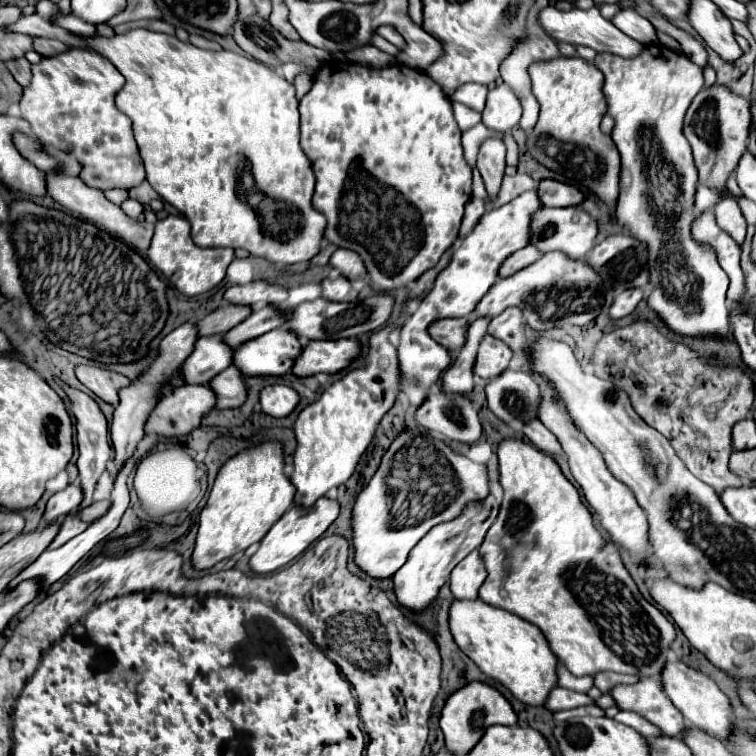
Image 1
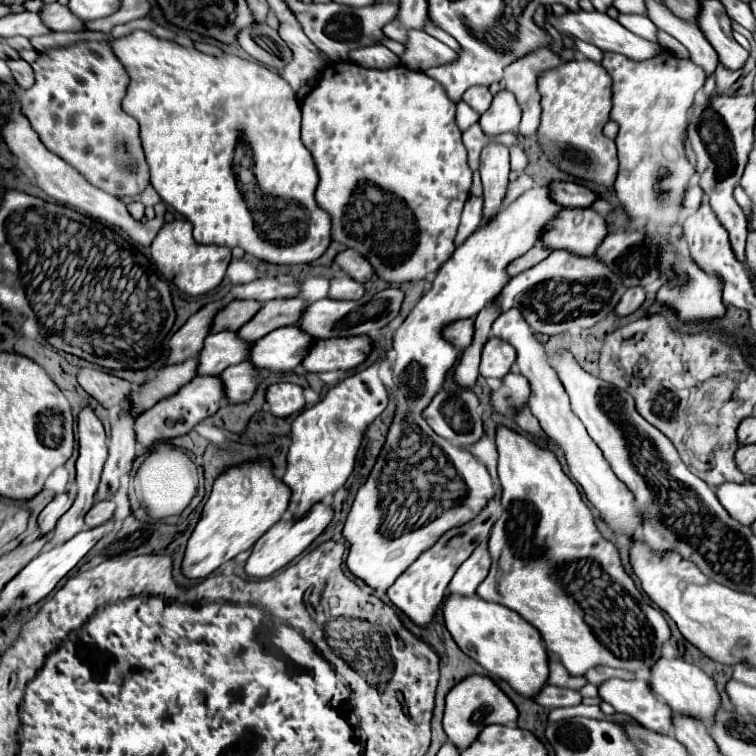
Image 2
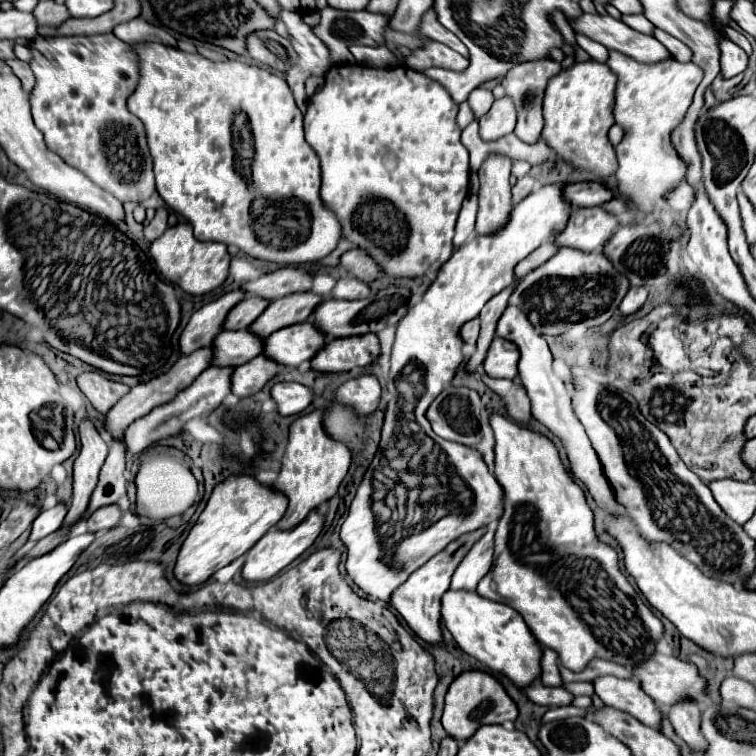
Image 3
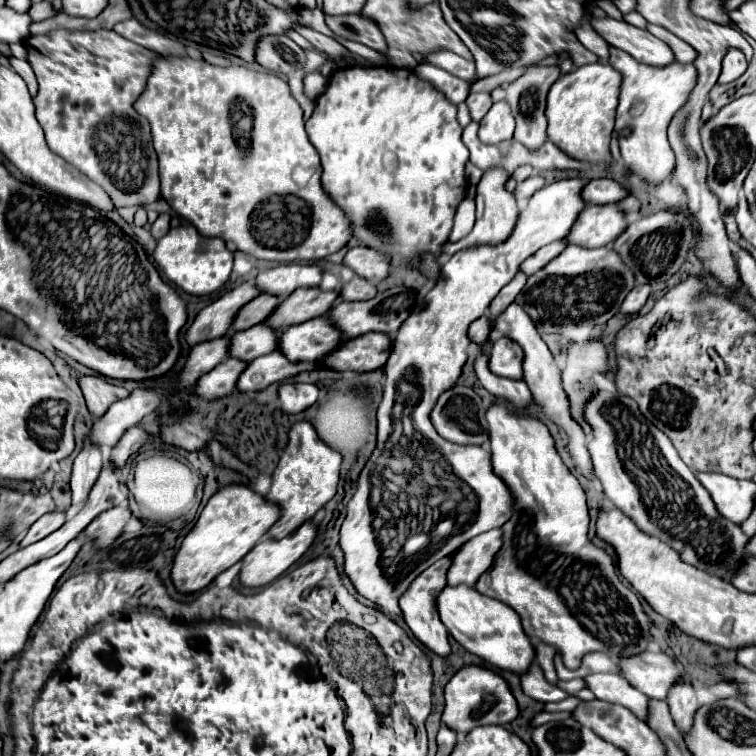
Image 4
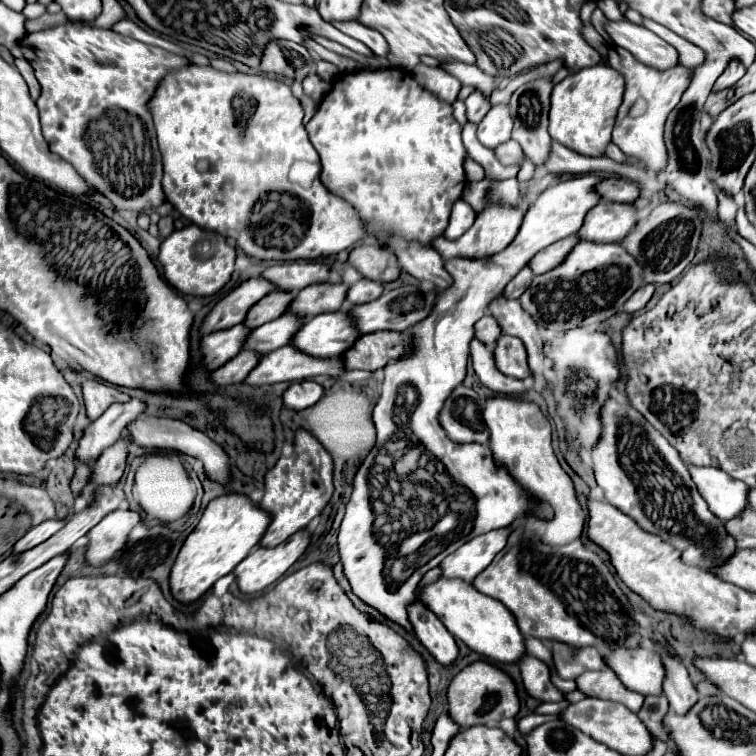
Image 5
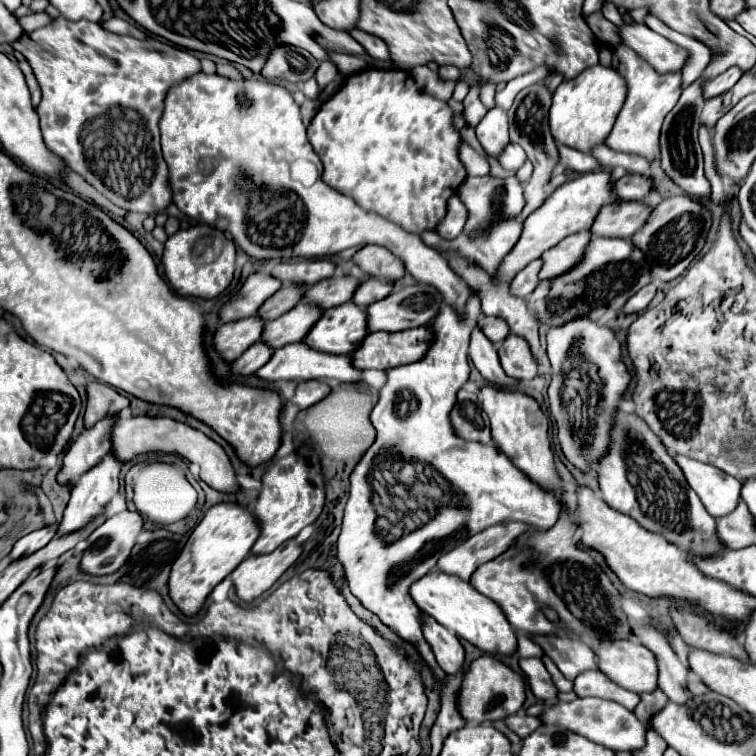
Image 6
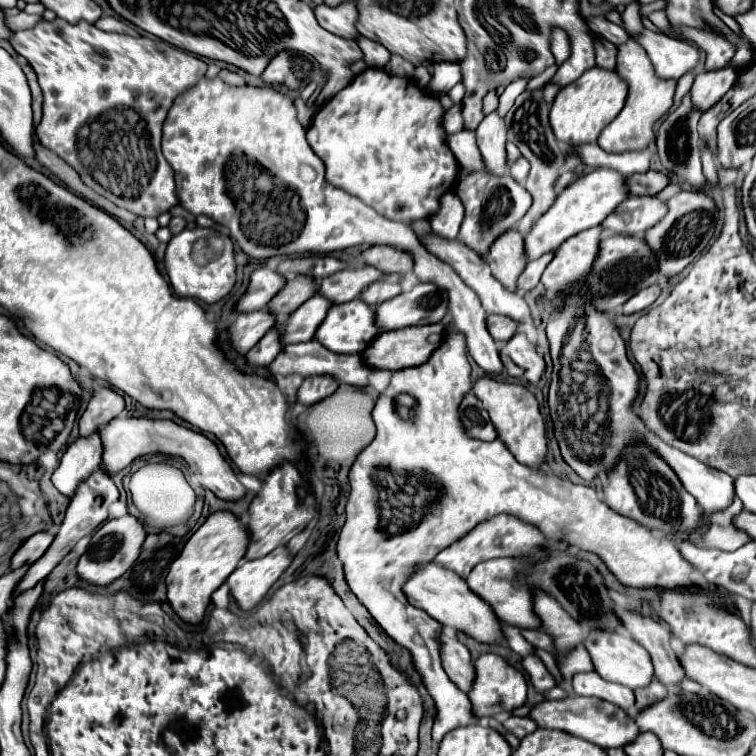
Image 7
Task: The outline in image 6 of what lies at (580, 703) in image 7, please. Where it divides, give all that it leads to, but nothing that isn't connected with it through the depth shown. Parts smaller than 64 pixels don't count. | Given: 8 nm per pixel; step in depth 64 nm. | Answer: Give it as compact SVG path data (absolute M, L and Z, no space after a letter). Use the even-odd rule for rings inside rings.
M576 698L572 702L556 702L544 708L544 712L540 714L542 724L552 724L552 726L560 726L560 728L568 728L570 732L576 732L596 744L602 744L614 752L626 750L632 752L636 748L644 746L644 734L646 734L646 726L640 724L640 720L636 720L636 716L626 710L624 706L612 702L612 700L602 700L602 698Z

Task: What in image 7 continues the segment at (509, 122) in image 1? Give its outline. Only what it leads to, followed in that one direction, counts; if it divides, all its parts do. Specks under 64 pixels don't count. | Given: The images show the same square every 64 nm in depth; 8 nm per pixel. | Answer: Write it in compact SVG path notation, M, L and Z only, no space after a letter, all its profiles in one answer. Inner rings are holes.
M498 112L488 114L480 126L476 128L478 138L478 150L482 154L486 172L494 176L502 176L508 168L506 164L506 126L504 120L498 116Z

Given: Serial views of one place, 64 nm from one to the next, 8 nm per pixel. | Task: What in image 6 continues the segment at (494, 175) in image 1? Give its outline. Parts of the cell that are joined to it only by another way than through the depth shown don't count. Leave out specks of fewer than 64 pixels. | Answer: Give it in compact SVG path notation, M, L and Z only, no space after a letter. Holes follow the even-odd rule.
M498 220L492 226L488 226L486 234L480 234L476 238L468 238L466 234L460 234L456 240L444 240L436 232L422 232L420 238L424 244L436 248L436 250L460 250L470 260L478 262L488 270L488 274L498 272L504 256L512 252L516 246L516 240L520 238L522 224L520 220Z

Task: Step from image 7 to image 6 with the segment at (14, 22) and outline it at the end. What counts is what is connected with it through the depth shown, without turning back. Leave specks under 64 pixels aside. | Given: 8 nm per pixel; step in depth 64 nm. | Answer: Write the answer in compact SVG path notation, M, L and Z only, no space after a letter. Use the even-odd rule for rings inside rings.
M42 12L42 14L26 14L20 18L20 26L24 32L34 32L36 28L42 28L44 24L50 24L52 20Z

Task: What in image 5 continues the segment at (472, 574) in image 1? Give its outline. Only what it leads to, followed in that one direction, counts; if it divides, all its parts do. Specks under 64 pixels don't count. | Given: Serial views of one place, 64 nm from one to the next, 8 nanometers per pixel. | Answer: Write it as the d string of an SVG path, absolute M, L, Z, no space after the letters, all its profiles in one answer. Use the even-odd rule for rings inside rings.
M510 526L472 538L440 562L442 574L446 578L460 578L464 582L472 582L480 574L480 570L484 570L494 560L494 556L506 546L508 536Z

